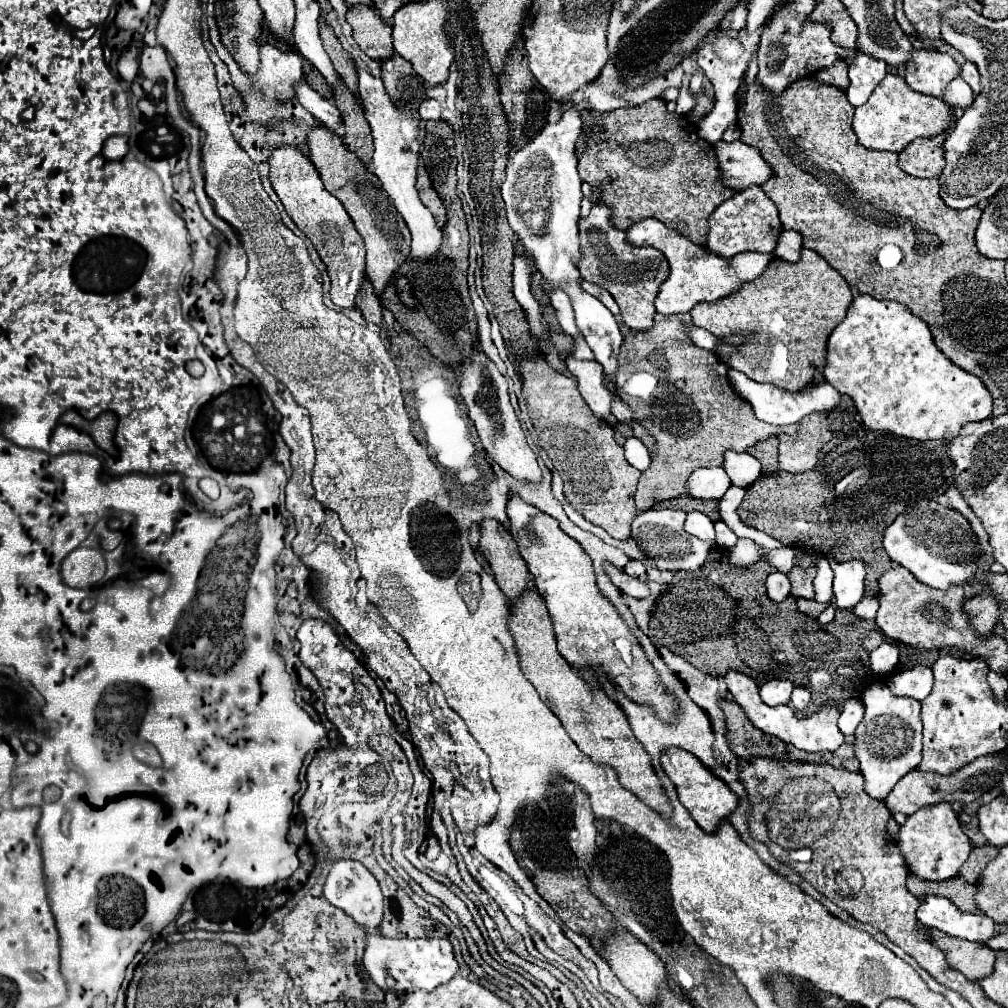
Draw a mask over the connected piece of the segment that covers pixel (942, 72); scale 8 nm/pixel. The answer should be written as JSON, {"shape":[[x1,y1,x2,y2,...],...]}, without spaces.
{"shape":[[914,50,908,68,904,70,904,80,916,92,924,92,934,98,944,98,946,86,958,76,960,66,944,52]]}

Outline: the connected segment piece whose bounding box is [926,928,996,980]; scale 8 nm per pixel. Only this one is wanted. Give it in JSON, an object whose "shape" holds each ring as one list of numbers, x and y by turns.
{"shape":[[928,928,926,932,934,940,934,944,946,952,948,964,960,970,968,980,980,980,992,974,996,958,994,950,990,950,986,944,980,946,974,942,964,942,962,938,948,938,938,930,928,930]]}

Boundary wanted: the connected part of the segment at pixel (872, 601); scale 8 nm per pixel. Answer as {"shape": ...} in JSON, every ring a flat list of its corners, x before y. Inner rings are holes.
{"shape":[[874,596,874,598,862,598,862,600,854,606,854,612,856,612,860,618,874,618,876,612,878,612,878,606,880,606,880,602,878,602,876,596]]}

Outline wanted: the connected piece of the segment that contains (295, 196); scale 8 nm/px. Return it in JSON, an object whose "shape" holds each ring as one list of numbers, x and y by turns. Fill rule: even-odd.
{"shape":[[282,146,272,152,270,158,270,182,274,192,284,204,288,216,296,222,296,226,312,240,316,252,326,264,326,272,332,282,332,302,338,308,356,308,356,294,366,278,364,274,364,240,356,232,354,222,346,214,342,202,334,198,328,190,324,190,322,180,314,168,314,164,306,158,302,150,292,146]]}

